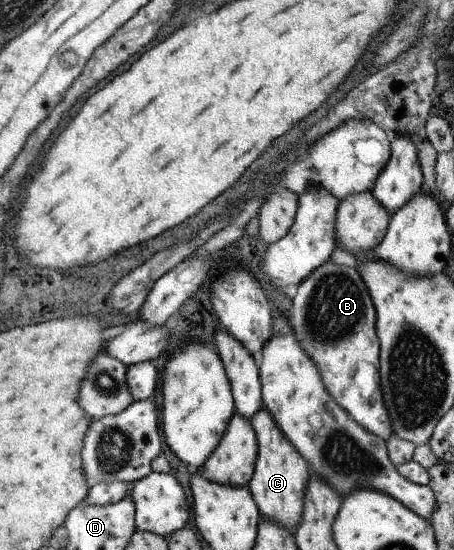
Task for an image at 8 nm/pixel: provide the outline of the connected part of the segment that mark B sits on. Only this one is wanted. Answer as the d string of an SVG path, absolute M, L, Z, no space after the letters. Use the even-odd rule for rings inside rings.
M333 261L313 270L291 293L293 313L291 328L301 340L301 346L313 358L330 395L365 430L387 440L394 435L392 418L384 402L383 387L379 384L379 341L376 334L376 306L364 278L351 266L337 265Z

